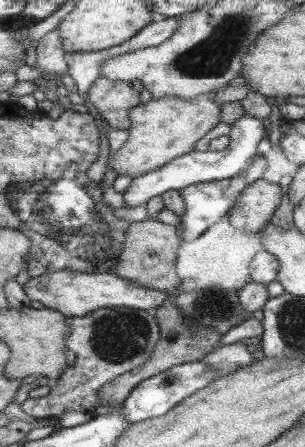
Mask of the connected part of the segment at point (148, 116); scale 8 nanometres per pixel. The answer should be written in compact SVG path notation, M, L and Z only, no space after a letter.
M208 91L193 98L166 96L133 107L129 111L129 136L125 139L125 146L109 153L106 166L114 169L117 176L129 175L134 178L193 151L198 139L202 139L221 121L221 105L213 98L215 93Z

